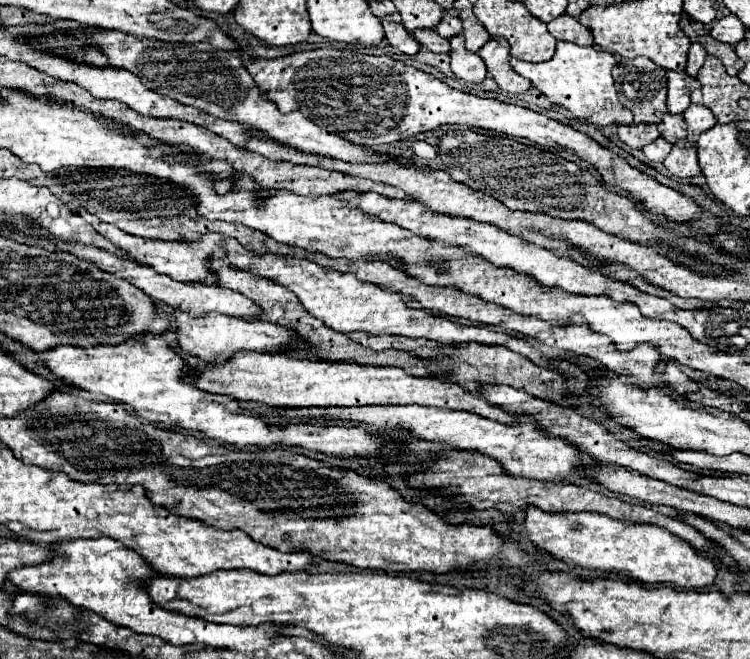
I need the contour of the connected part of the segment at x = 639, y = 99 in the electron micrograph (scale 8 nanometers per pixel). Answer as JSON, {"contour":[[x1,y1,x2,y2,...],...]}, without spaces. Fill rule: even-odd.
{"contour":[[645,57,621,59,613,69,617,91,623,91,627,103,643,103,643,99,655,99,659,87,667,87,667,71,657,67]]}

